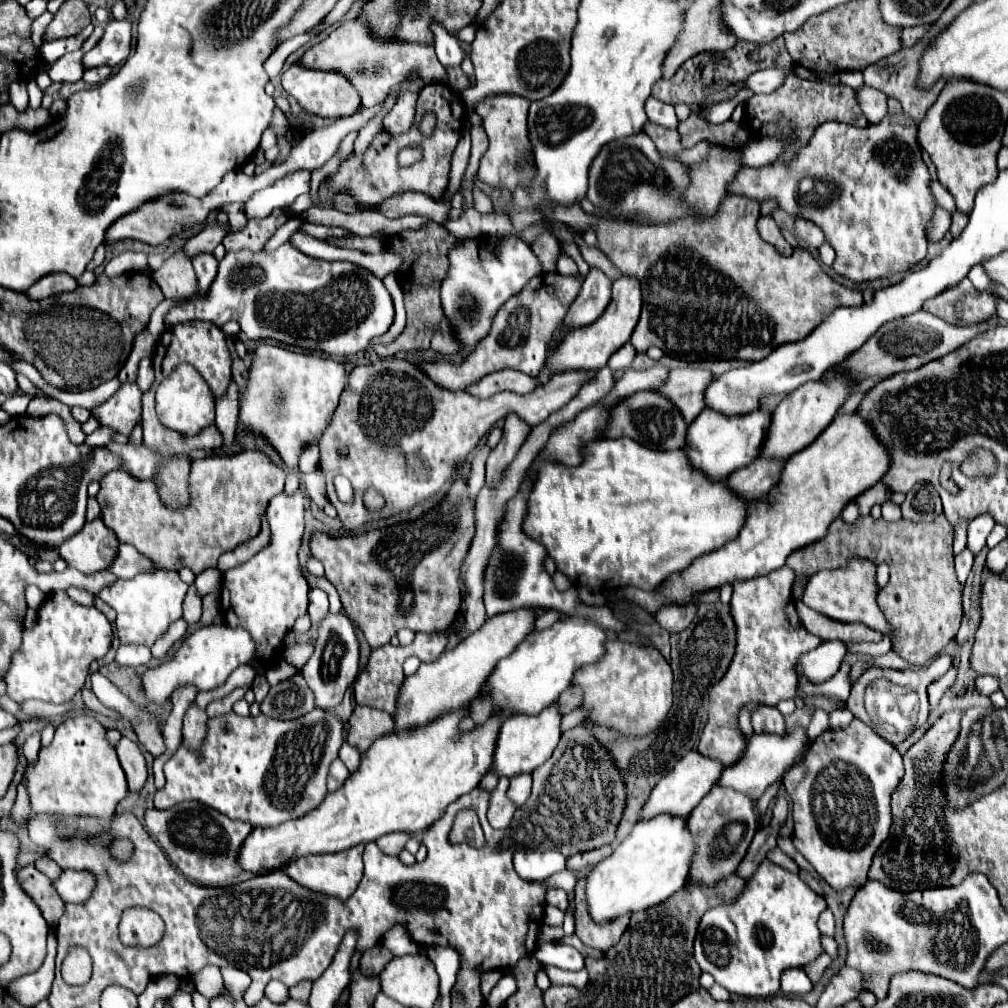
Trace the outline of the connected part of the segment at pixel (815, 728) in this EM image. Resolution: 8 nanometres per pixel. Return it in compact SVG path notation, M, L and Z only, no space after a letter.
M816 709L807 728L809 738L811 738L811 741L814 741L817 736L829 729L829 713L822 709Z

